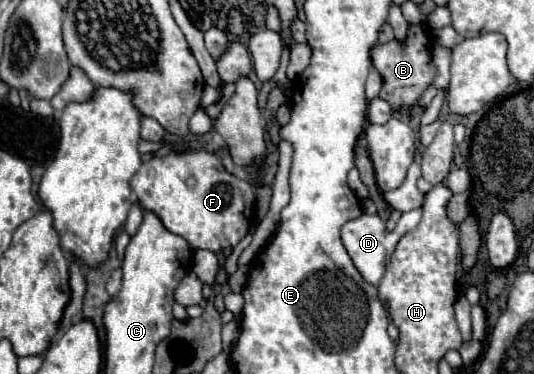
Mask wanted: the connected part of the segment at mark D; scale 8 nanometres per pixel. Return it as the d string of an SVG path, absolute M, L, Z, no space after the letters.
M414 209L414 211L408 211L400 217L400 221L396 223L394 231L386 231L386 223L378 217L378 215L366 215L362 213L362 217L358 219L352 219L348 221L344 227L342 227L342 243L350 255L350 259L354 261L354 267L360 271L360 275L374 287L378 287L382 275L384 275L384 269L400 241L400 237L408 231L412 231L418 223L420 223L420 217L422 217L422 211L420 209Z

